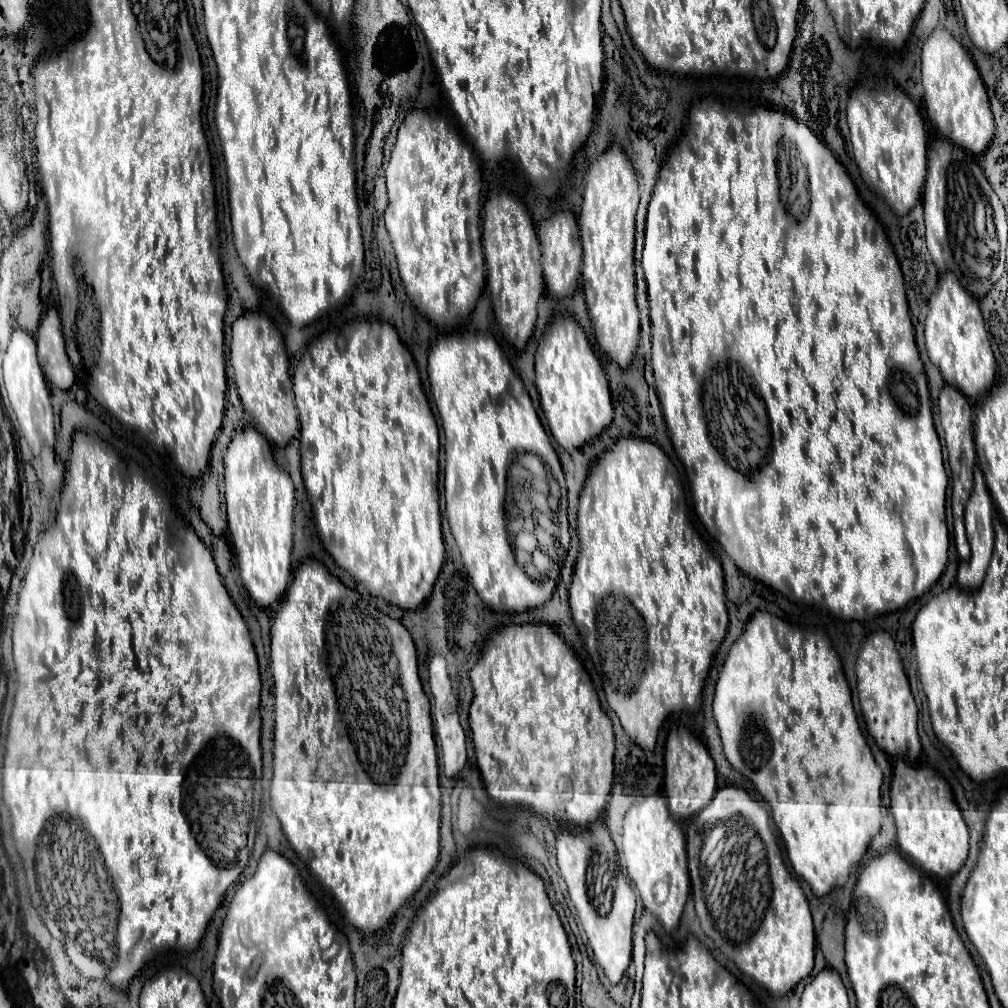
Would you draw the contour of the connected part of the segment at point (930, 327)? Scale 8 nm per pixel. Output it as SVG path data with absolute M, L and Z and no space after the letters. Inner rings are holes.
M945 272L939 278L939 284L931 294L929 312L925 318L925 348L929 360L941 370L943 380L963 392L963 396L977 398L993 386L997 364L979 304L951 272Z

